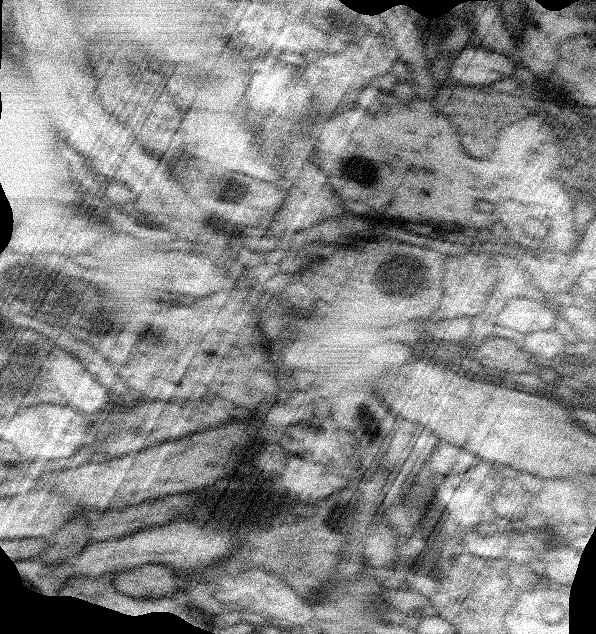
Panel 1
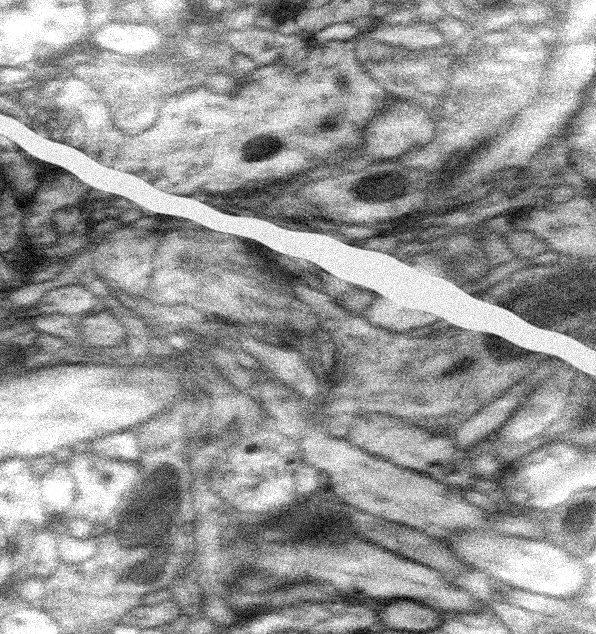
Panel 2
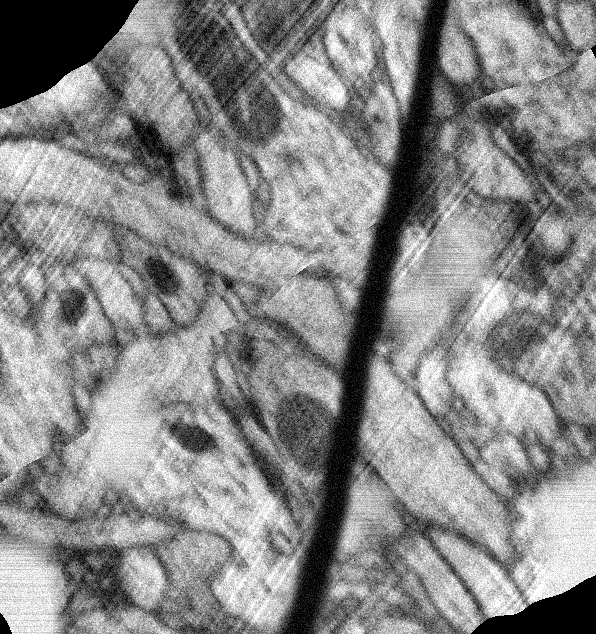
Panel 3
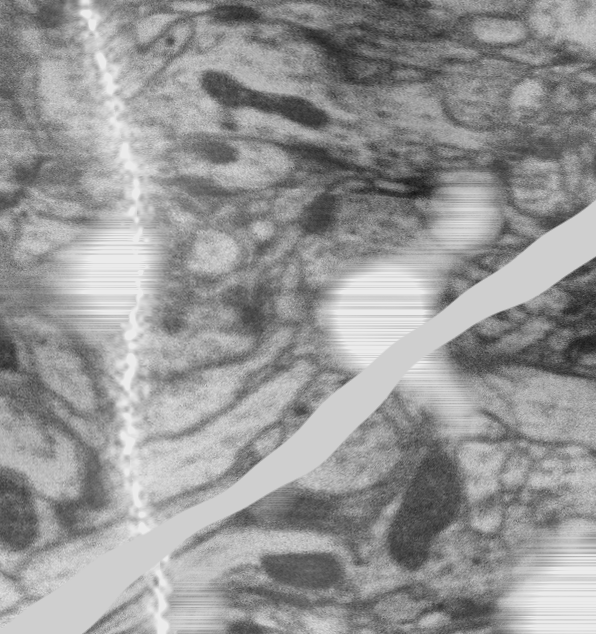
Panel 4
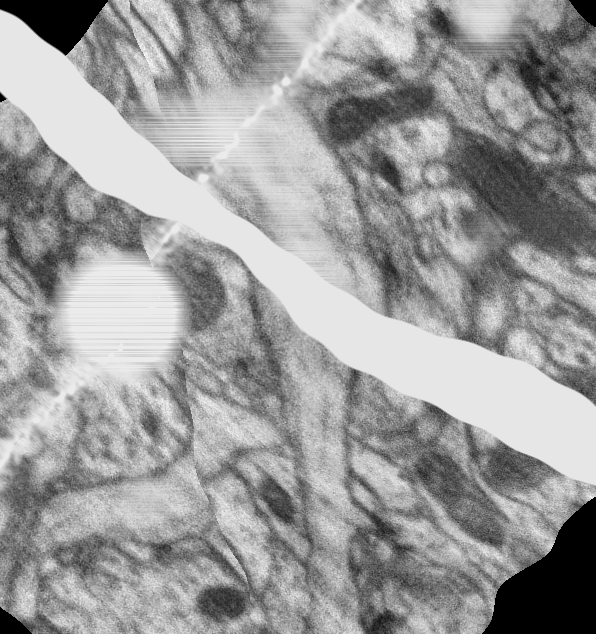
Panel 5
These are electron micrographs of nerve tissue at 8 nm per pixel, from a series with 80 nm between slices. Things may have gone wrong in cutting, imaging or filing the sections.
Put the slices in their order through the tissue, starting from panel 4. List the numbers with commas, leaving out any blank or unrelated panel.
4, 2, 1, 3, 5

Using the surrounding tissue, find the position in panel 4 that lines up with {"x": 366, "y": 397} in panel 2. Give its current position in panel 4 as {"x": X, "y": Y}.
{"x": 222, "y": 353}

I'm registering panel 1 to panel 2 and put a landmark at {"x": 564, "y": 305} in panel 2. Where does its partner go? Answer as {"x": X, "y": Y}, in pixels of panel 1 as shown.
{"x": 61, "y": 302}

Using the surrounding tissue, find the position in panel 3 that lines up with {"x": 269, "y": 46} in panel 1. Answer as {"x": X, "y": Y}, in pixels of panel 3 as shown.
{"x": 57, "y": 373}

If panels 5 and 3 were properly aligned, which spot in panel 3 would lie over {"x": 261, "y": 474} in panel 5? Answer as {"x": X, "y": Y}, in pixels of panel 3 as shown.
{"x": 174, "y": 290}

